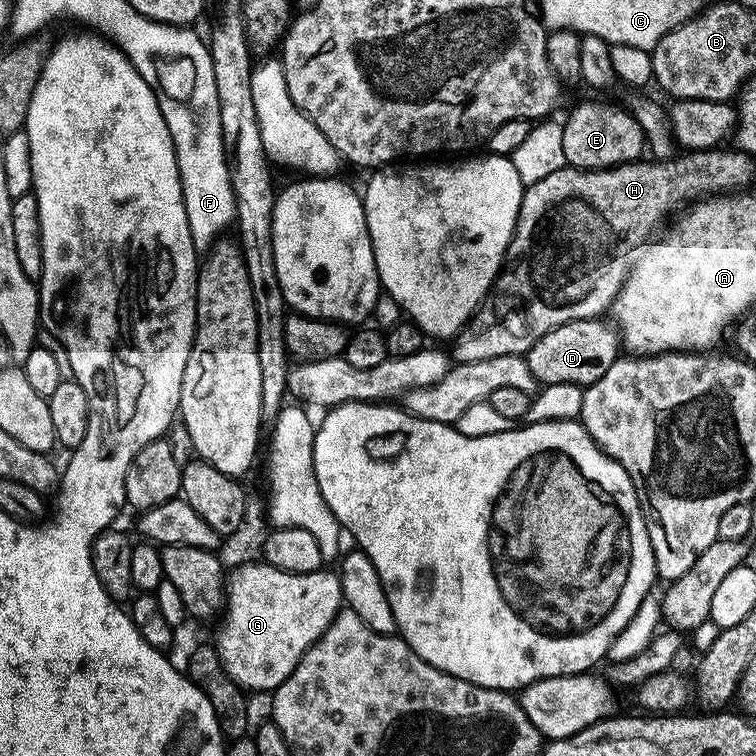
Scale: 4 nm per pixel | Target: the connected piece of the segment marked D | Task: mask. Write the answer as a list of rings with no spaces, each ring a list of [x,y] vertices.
[[[600,318],[566,322],[550,334],[546,334],[526,353],[530,370],[541,385],[546,384],[592,384],[614,363],[622,352],[622,340],[611,323],[603,324]]]

